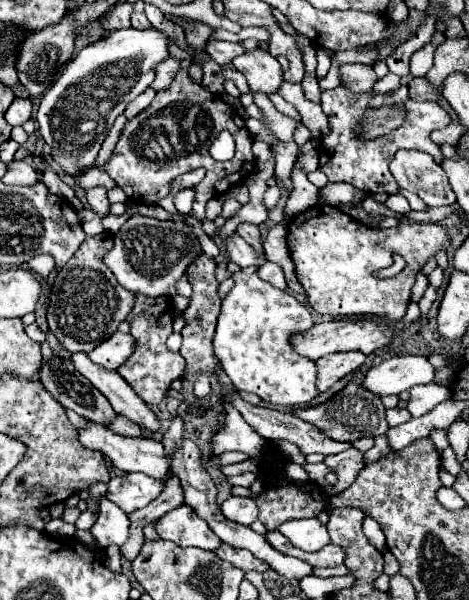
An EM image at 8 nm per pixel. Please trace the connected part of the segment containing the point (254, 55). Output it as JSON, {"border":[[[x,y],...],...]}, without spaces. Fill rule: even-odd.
{"border":[[[257,47],[253,51],[245,51],[243,55],[235,57],[233,67],[245,75],[245,79],[253,91],[273,93],[279,89],[279,85],[283,81],[279,61],[261,47]]]}

